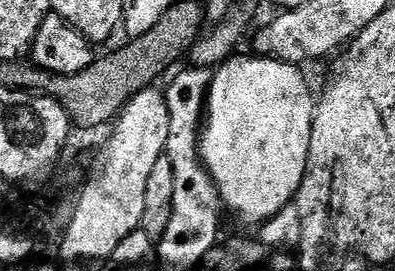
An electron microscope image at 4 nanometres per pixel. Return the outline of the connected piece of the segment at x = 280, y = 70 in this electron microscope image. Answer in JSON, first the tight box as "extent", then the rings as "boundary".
{"extent":[200,54,316,222],"boundary":[[[257,54],[242,55],[231,56],[217,69],[210,86],[200,153],[221,196],[221,203],[250,220],[265,222],[295,203],[300,186],[306,180],[314,137],[316,96],[314,100],[314,92],[299,65]]]}

